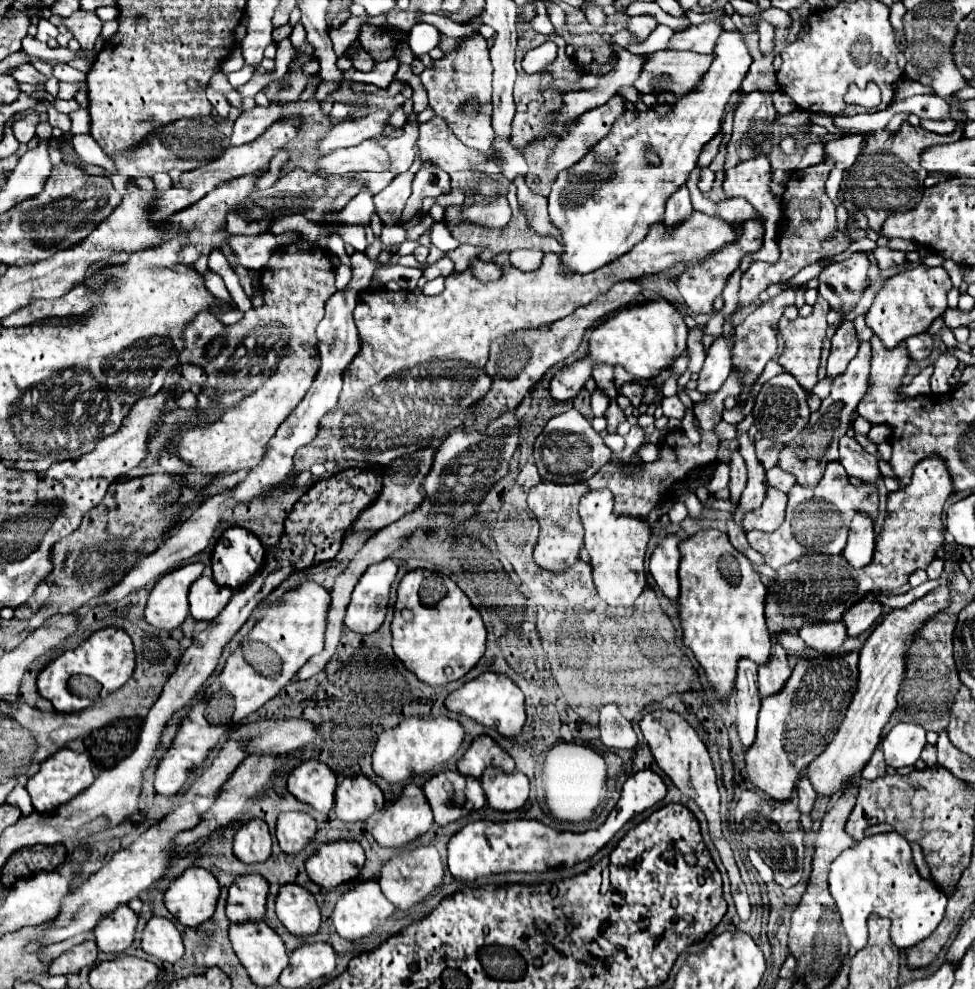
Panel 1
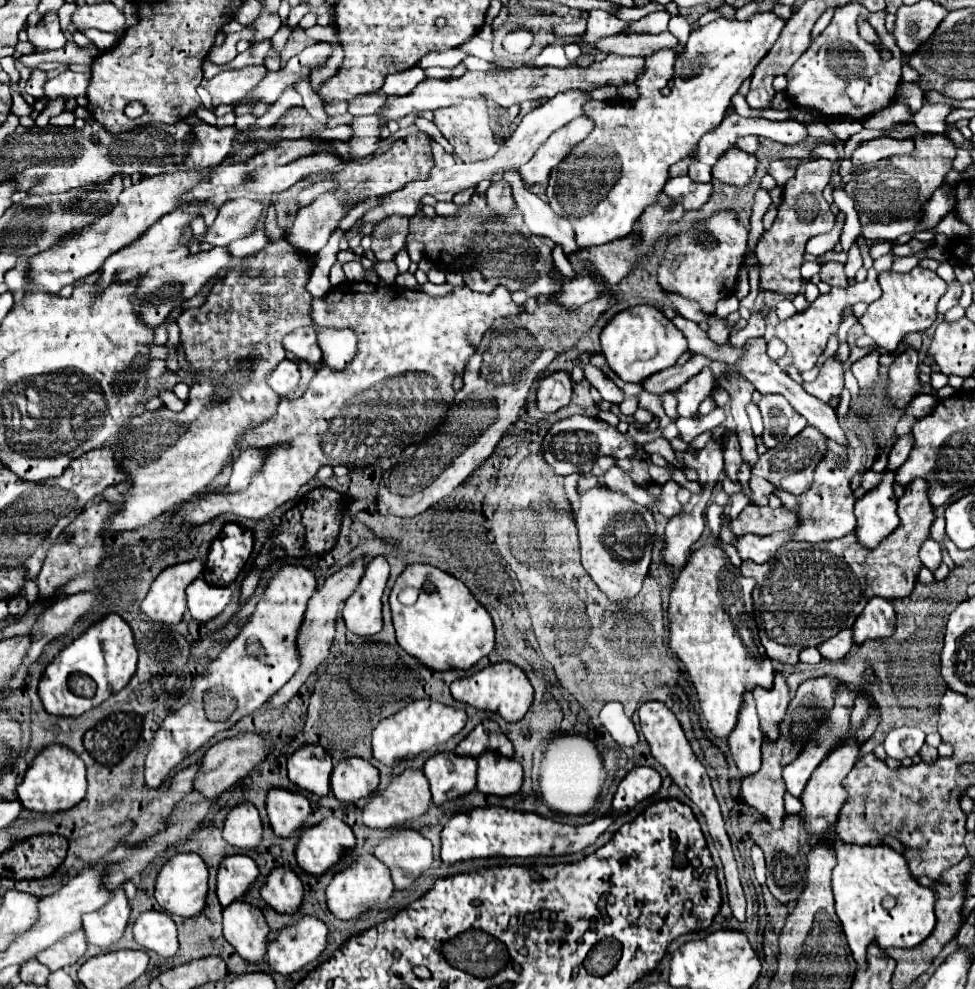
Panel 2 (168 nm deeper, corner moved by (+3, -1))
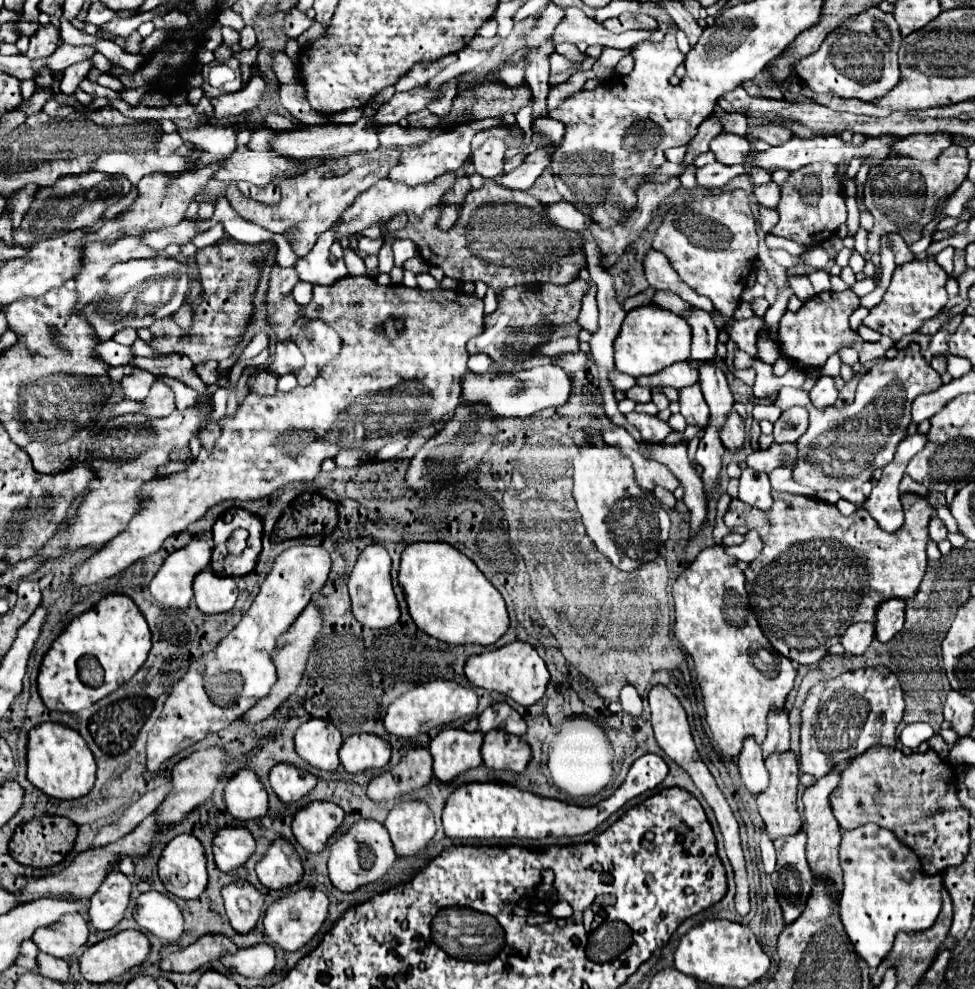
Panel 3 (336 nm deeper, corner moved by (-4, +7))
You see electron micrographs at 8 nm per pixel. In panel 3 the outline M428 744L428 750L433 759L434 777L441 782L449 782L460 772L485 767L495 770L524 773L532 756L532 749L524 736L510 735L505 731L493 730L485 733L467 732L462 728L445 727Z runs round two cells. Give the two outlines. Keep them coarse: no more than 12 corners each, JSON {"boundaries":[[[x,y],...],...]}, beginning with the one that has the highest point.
{"boundaries":[[[449,726],[428,744],[446,783],[481,767],[482,732]],[[484,734],[482,765],[524,773],[532,749],[524,736]]]}

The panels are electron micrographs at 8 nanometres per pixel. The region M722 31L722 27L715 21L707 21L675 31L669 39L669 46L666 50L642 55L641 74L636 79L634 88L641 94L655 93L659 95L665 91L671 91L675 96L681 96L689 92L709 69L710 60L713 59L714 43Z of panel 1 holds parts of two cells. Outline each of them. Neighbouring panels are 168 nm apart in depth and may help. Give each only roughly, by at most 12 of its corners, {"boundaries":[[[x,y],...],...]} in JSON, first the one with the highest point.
{"boundaries":[[[707,21],[673,33],[666,50],[712,54],[723,31]],[[658,50],[642,55],[634,88],[685,94],[712,54]]]}

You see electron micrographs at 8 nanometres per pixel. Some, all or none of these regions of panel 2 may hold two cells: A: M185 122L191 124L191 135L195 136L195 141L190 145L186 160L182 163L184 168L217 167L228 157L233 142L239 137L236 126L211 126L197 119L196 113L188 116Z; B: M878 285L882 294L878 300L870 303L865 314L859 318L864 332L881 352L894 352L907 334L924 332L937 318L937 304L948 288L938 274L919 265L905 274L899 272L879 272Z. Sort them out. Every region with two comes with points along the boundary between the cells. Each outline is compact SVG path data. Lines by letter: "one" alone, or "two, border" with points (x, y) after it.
A: one
B: one

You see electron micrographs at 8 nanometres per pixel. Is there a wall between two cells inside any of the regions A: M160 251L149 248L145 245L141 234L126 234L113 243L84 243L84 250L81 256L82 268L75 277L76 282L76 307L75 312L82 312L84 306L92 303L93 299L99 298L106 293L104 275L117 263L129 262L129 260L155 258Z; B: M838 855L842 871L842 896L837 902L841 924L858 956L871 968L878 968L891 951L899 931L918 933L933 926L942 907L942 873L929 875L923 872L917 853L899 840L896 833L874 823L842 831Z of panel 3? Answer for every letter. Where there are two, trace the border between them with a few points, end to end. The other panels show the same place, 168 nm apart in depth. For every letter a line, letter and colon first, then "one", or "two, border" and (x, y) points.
A: one
B: one

